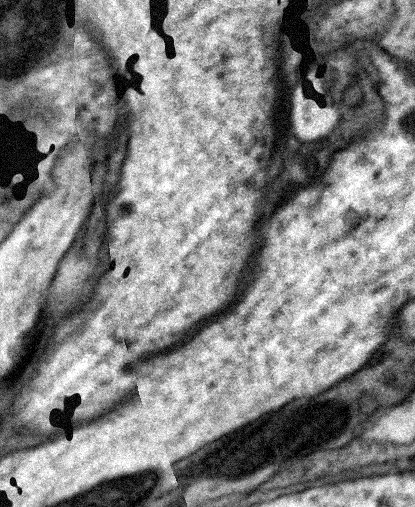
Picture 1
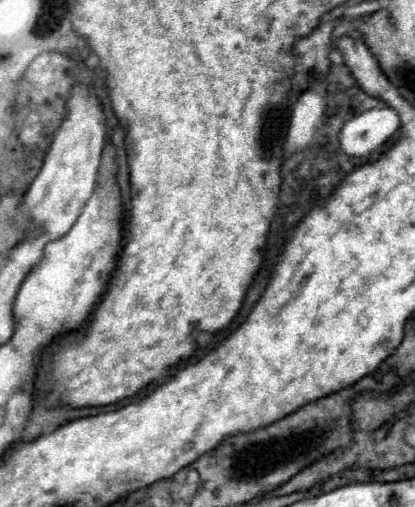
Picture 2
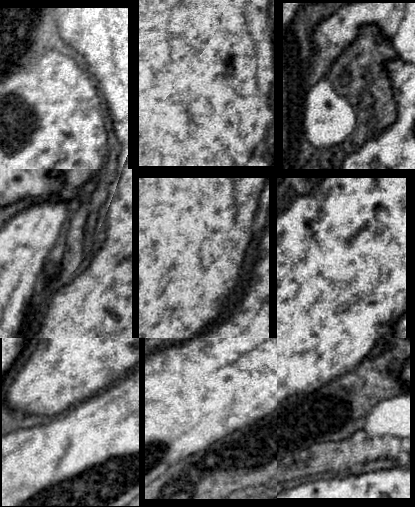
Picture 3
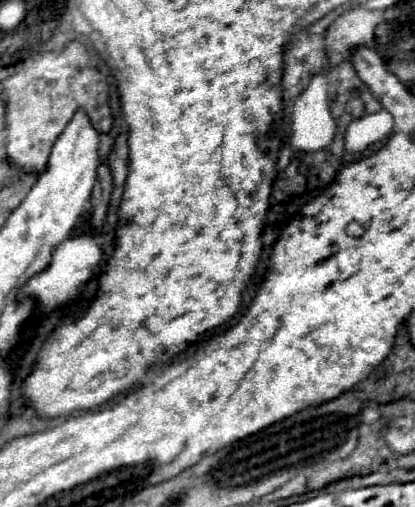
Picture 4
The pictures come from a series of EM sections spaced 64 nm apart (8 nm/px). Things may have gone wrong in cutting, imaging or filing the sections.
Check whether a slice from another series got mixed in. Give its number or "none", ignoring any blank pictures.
none

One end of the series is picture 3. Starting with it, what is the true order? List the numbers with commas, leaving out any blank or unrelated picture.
3, 1, 4, 2

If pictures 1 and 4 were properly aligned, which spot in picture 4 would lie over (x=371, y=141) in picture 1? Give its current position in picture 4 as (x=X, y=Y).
(x=373, y=153)

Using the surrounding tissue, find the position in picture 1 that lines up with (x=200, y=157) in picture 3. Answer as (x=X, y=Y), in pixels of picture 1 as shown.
(x=195, y=158)

